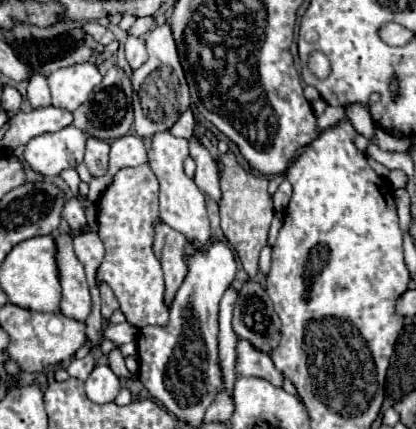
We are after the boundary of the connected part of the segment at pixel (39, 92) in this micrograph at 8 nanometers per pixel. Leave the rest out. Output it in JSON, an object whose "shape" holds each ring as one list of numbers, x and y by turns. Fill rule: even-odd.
{"shape":[[33,76,29,80,29,86,27,86,27,100,31,104,31,108,45,108,51,104,51,94,49,94,49,88,47,88,47,80,43,76]]}

